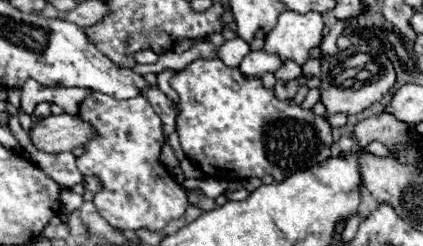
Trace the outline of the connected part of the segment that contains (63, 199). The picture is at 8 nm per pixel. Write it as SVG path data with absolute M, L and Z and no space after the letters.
M60 187L60 203L62 203L62 213L68 215L68 213L80 209L80 205L84 203L84 199L82 199L82 195L74 193L68 187Z

